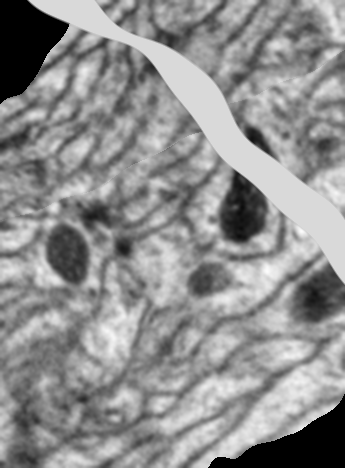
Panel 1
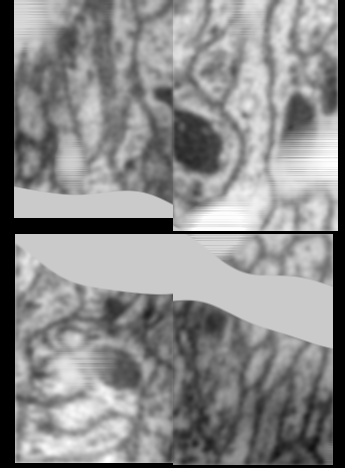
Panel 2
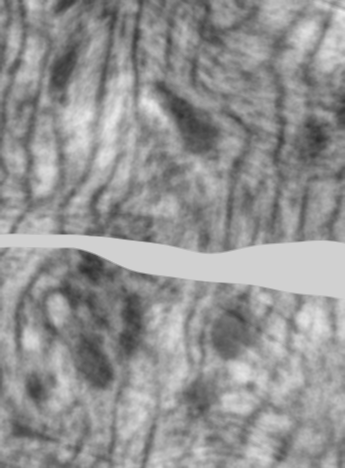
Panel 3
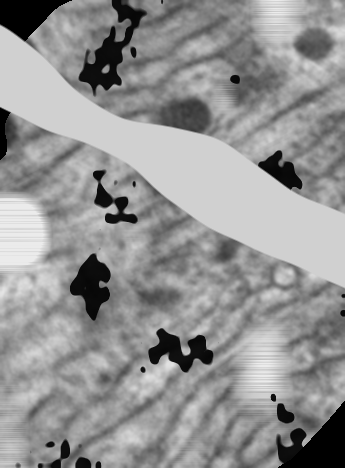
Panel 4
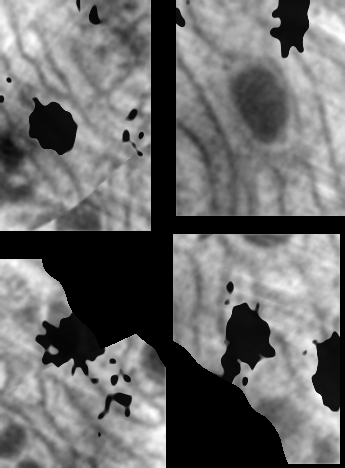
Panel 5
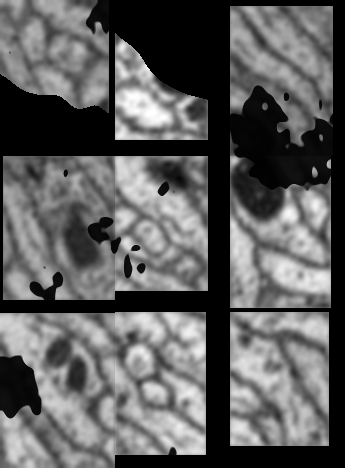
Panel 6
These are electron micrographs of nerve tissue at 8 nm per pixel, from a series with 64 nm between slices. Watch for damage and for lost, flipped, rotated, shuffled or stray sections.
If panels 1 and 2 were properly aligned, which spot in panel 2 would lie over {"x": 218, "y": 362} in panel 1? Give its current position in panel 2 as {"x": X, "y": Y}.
{"x": 284, "y": 251}

